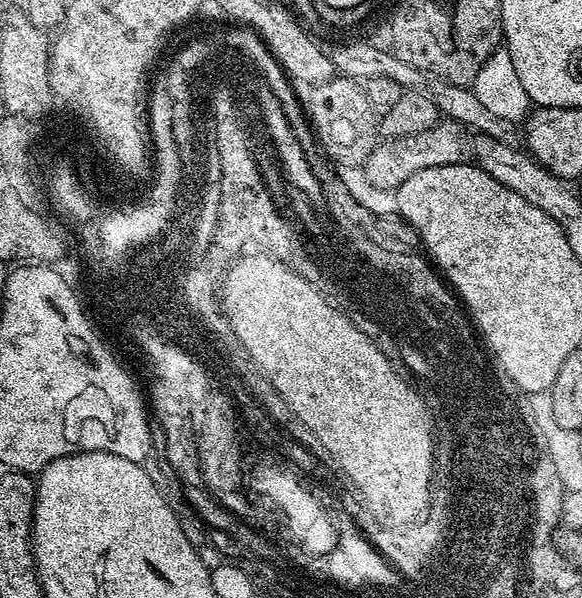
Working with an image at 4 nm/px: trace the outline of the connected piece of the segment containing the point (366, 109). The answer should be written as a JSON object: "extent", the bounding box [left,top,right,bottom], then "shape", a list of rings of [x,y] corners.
{"extent":[301,76,380,167],"shape":[[[334,76],[308,85],[301,94],[301,107],[323,153],[336,167],[362,166],[380,141],[380,119],[366,98],[364,87],[356,79]]]}

